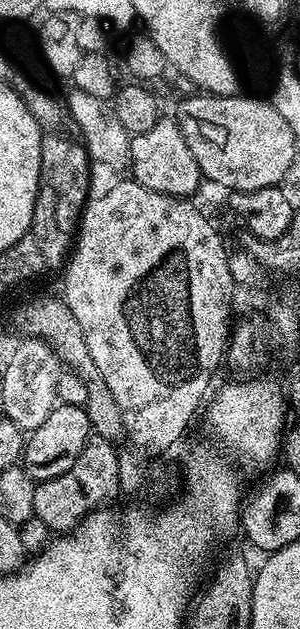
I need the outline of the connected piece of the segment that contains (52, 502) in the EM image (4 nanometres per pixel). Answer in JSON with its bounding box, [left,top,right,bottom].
[34,442,119,534]

